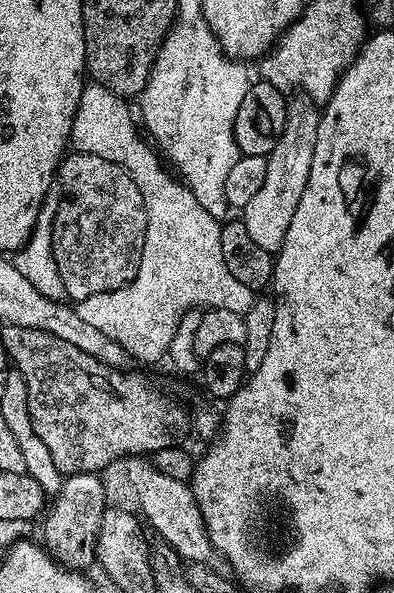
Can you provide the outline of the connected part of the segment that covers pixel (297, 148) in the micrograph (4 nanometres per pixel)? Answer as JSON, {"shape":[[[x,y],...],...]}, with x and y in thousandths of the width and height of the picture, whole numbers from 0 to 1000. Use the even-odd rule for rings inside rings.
{"shape":[[[751,160],[731,170],[726,207],[716,214],[716,231],[701,238],[701,250],[680,260],[675,302],[665,307],[635,342],[614,356],[614,371],[624,390],[635,390],[635,403],[665,417],[665,423],[685,428],[711,425],[726,403],[726,390],[736,384],[736,369],[746,369],[746,356],[766,336],[766,322],[777,322],[777,302],[787,302],[792,256],[807,228],[815,179],[769,160]]]}

